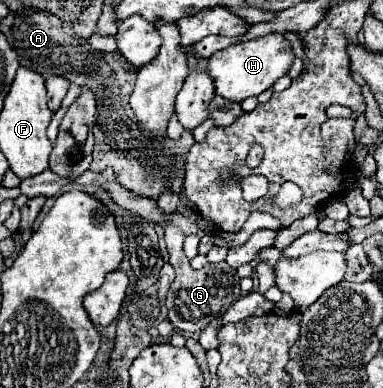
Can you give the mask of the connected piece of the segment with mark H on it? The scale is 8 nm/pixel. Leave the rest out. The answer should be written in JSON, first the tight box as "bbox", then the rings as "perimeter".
{"bbox":[207,33,293,103],"perimeter":[[[271,33],[247,43],[237,43],[231,45],[219,53],[213,53],[209,57],[209,65],[207,65],[207,73],[215,83],[215,95],[229,99],[233,103],[241,103],[247,97],[257,97],[259,93],[263,93],[265,89],[273,87],[273,83],[287,75],[289,67],[293,63],[293,49],[287,43],[287,39],[279,33]]]}

